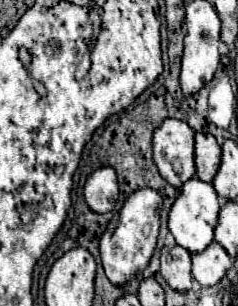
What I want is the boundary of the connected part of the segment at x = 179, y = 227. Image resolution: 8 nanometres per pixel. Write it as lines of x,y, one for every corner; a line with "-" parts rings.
189,179
179,191
181,193
169,213
169,231
175,237
179,247
187,249
189,253
201,253
213,241
213,233
217,227
217,215
221,209
219,197
215,195
215,189
211,187
211,183
203,183
201,179

